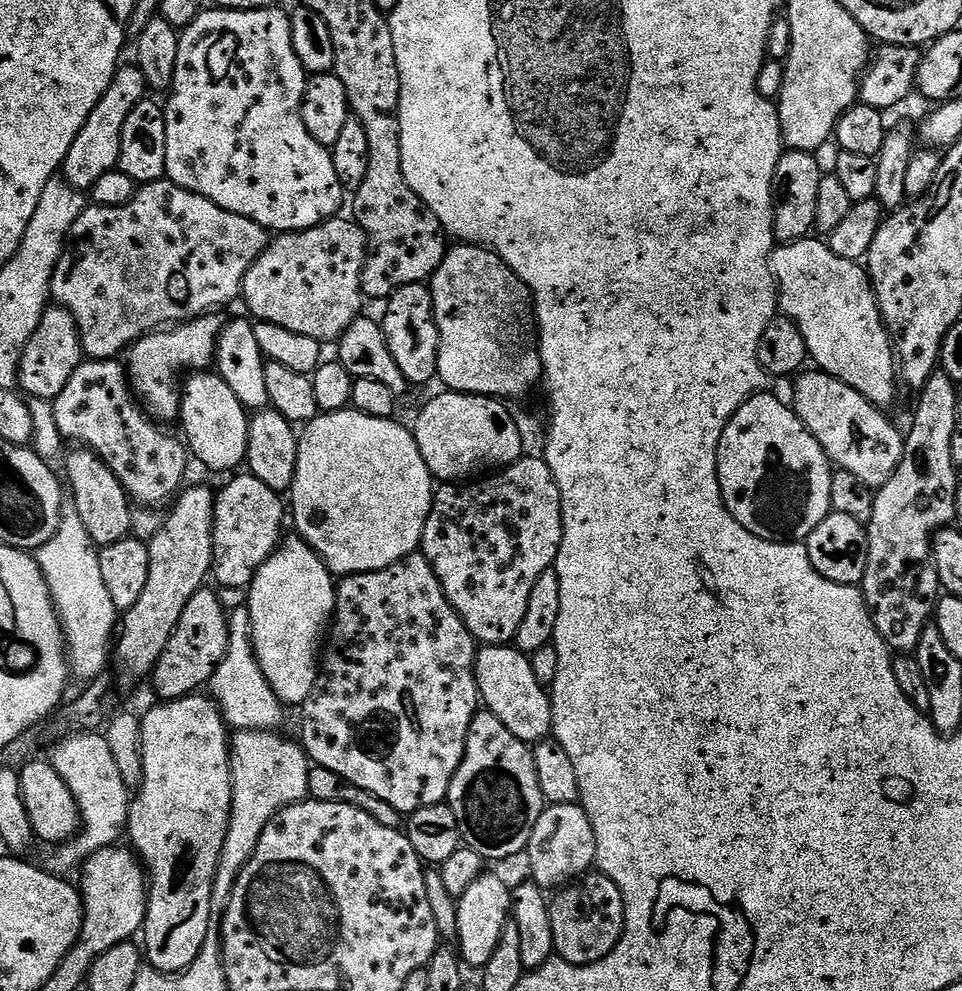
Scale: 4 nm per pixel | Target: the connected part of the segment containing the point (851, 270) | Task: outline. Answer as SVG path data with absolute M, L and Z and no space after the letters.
M805 238L784 242L770 257L772 271L776 274L778 308L781 313L795 322L806 338L806 350L811 363L831 376L837 376L854 390L858 390L877 408L887 409L887 404L896 400L898 388L898 357L892 347L892 337L880 319L880 307L872 291L872 281L867 271L857 261L838 258L820 238Z

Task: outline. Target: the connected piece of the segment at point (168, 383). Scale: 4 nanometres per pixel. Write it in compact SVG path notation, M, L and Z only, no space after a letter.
M220 314L196 316L193 320L185 320L183 324L154 331L149 336L144 336L140 340L137 340L132 345L126 356L128 378L132 391L136 393L140 403L144 406L145 412L153 420L157 422L169 422L168 420L175 421L179 417L180 398L182 395L182 375L180 376L180 371L183 368L192 368L188 370L208 370L213 367L220 332L224 329L225 323L225 317L220 317Z

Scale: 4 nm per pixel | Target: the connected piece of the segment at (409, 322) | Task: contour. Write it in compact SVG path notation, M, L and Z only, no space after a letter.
M424 284L402 286L393 296L388 297L386 307L388 309L384 312L382 327L398 370L402 370L412 386L424 384L427 380L435 381L440 334L438 326L435 325L434 306L429 289Z

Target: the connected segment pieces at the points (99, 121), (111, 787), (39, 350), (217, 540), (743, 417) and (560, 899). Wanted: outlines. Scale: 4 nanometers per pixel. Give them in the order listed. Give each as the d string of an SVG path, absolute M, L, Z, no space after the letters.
M121 66L117 68L106 94L90 110L90 118L86 118L86 126L78 130L78 138L74 138L74 146L70 146L70 154L66 154L62 169L63 179L74 188L90 190L102 174L113 171L120 163L120 147L122 146L122 126L126 126L126 118L130 118L130 110L141 104L149 95L150 89L146 78L139 67Z
M95 731L71 734L50 753L54 770L70 786L70 794L80 807L81 829L59 849L60 860L64 864L83 865L88 857L99 848L110 848L117 843L119 836L125 835L128 826L130 790L122 782L113 751L107 745L105 737Z
M49 306L42 314L38 330L34 330L30 342L26 342L26 350L20 359L19 387L31 399L53 401L58 394L62 394L62 390L66 390L66 382L70 382L74 370L80 363L82 363L80 330L70 310Z
M233 475L224 489L216 492L214 526L212 527L211 579L224 588L247 589L256 571L276 553L282 543L280 531L286 524L286 504L281 493L270 490L257 476Z
M771 391L757 392L736 411L734 418L730 418L716 451L718 482L724 505L742 526L746 526L746 530L750 530L750 534L763 540L804 542L814 526L832 511L830 482L834 468L814 434L806 430L795 411L772 395Z
M585 874L559 889L550 900L550 926L554 930L555 955L571 964L593 964L618 946L624 933L624 903L609 876Z

